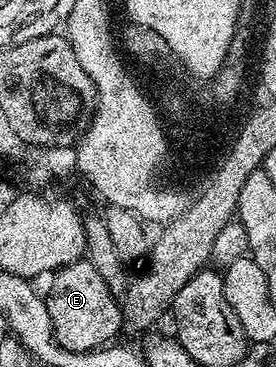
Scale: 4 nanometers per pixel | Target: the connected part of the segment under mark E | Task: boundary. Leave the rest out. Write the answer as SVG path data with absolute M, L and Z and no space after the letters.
M86 262L69 263L67 267L53 272L49 280L51 281L50 295L45 296L48 314L52 319L52 329L55 331L55 339L64 349L72 351L95 351L113 344L119 338L122 330L124 311L118 308L119 300L114 300L114 291L106 284L105 277L92 264Z

